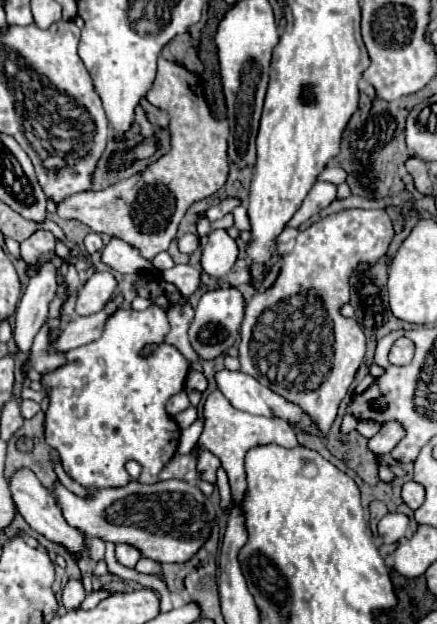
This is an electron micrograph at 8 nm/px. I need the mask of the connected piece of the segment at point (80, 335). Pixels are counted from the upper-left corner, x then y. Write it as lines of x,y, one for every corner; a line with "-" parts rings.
117,294
113,300
109,300
101,312
91,314
91,316
75,316
69,324
65,324
65,330
61,336
49,344
51,352
67,352
71,348
89,344
97,340
103,334
105,322
119,310
119,304
123,302
123,296

